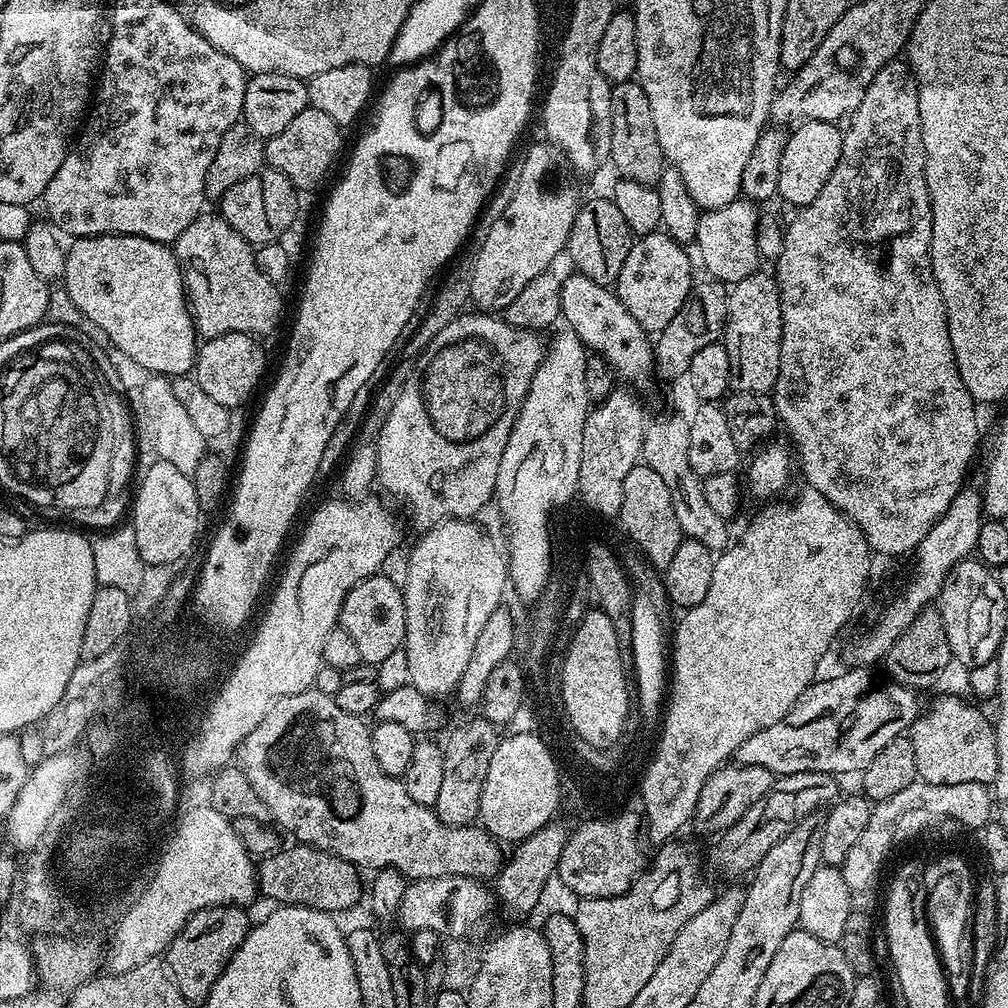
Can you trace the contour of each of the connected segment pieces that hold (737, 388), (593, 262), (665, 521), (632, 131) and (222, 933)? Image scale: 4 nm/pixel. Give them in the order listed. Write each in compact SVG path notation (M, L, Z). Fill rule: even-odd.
M758 270L753 276L731 285L722 343L726 354L730 354L728 387L732 392L771 393L775 389L780 369L781 334L780 291L769 273L767 276L764 270Z
M612 199L588 200L577 207L574 226L570 226L566 256L572 259L572 264L576 267L573 269L579 275L585 276L595 284L612 286L615 285L622 270L622 262L626 262L626 254L631 250L633 243L632 232Z
M637 462L630 470L630 474L626 474L626 486L622 486L622 506L618 523L624 527L625 534L644 551L643 559L652 568L663 570L670 566L670 561L674 559L674 554L680 545L682 533L678 526L678 514L674 514L674 498L670 498L666 482L662 482L662 477L649 464Z
M639 79L622 80L611 85L612 101L610 110L610 142L607 159L616 167L616 176L632 180L635 184L656 186L661 172L666 168L664 152L660 149L658 134L654 126L654 114L650 110L650 102L646 98L646 90Z
M215 907L200 909L182 926L166 951L166 967L178 990L193 1006L203 1005L224 973L232 955L248 936L250 923L243 907Z

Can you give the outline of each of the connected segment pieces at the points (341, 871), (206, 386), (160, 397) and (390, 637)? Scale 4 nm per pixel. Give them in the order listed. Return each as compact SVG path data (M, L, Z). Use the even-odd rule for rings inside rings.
M296 842L293 845L293 848L281 847L279 852L259 861L255 869L259 895L277 900L275 903L280 906L317 908L319 912L329 914L355 909L360 900L361 869L333 852L324 852L311 844Z
M244 332L234 334L222 334L205 339L199 345L196 359L194 361L194 379L214 401L224 405L225 408L235 409L235 404L240 404L252 392L252 387L260 380L264 372L264 352L260 349L261 341L255 336L248 336Z
M149 378L144 388L138 392L140 397L140 418L138 414L138 424L144 427L144 432L148 435L148 440L152 443L152 448L157 453L159 459L170 462L170 466L178 466L182 474L191 478L198 470L198 466L204 461L206 455L206 435L194 426L193 419L186 412L186 407L176 397L176 389L167 379Z
M385 574L367 576L365 580L360 580L346 594L344 604L340 607L339 627L344 629L350 638L354 638L354 646L358 646L358 654L365 665L378 666L390 654L401 651L404 643L404 597L399 583L396 584Z

